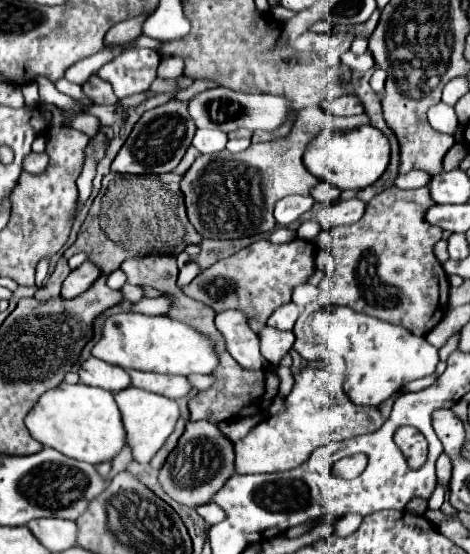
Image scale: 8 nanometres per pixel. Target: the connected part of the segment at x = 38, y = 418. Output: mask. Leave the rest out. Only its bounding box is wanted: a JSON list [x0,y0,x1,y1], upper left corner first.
[26,383,126,465]

